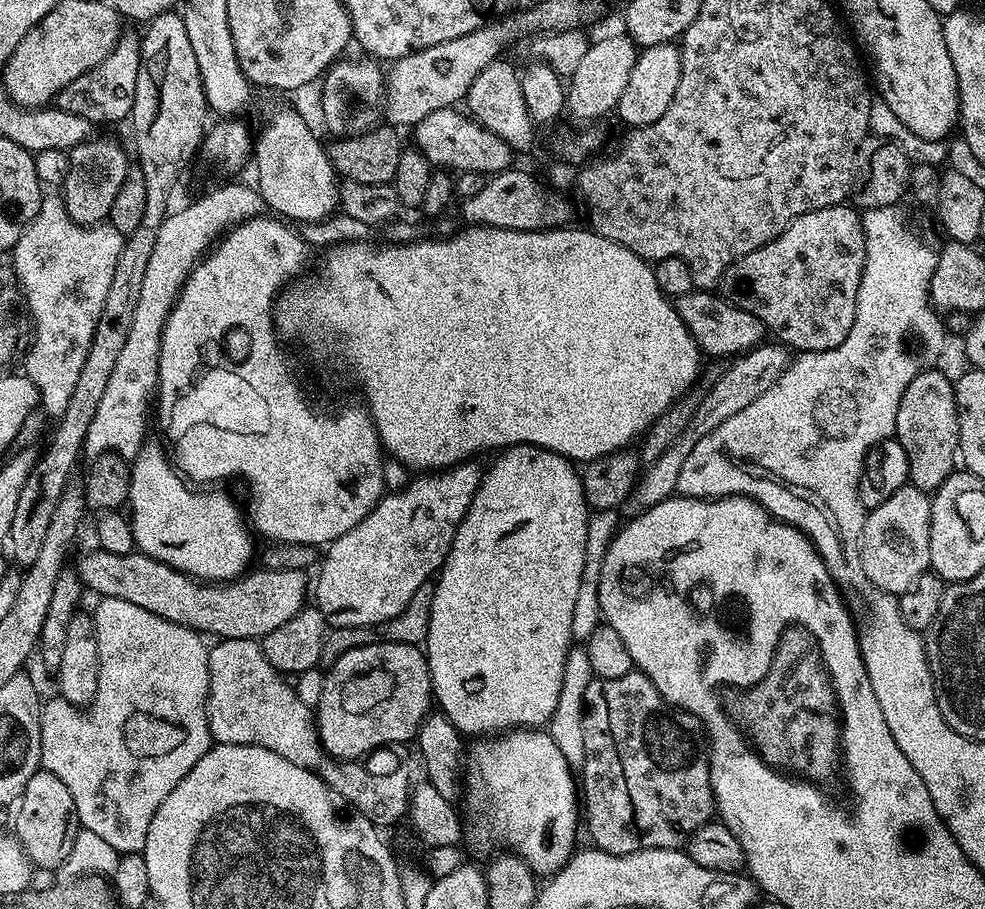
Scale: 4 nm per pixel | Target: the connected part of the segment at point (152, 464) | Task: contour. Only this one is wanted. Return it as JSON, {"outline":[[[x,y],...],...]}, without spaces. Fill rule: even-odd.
{"outline":[[[152,442],[140,449],[130,469],[126,504],[132,507],[132,539],[139,551],[205,582],[227,582],[245,575],[247,564],[254,560],[253,533],[230,497],[212,492],[216,490],[197,490],[177,471],[165,449]]]}

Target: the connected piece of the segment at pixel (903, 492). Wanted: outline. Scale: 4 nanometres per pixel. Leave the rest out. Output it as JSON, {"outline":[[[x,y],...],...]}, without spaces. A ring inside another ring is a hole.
{"outline":[[[899,488],[882,506],[871,509],[863,517],[860,530],[860,561],[868,584],[882,592],[905,592],[919,576],[929,571],[930,514],[929,497],[917,488]]]}

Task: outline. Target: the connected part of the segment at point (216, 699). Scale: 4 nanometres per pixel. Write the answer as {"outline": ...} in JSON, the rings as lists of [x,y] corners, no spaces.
{"outline":[[[221,639],[211,645],[208,654],[208,724],[210,734],[216,744],[249,744],[270,750],[294,766],[302,766],[316,773],[329,788],[334,789],[342,799],[351,804],[356,811],[367,816],[381,829],[402,821],[408,815],[408,797],[410,779],[404,772],[367,772],[360,762],[334,760],[320,745],[320,736],[316,733],[316,721],[311,707],[308,708],[296,697],[296,692],[287,684],[285,677],[276,671],[264,657],[264,649],[255,640]]]}

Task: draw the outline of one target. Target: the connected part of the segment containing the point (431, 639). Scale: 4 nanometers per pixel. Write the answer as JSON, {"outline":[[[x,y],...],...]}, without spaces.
{"outline":[[[514,444],[503,449],[497,456],[500,457],[481,475],[480,489],[474,494],[468,512],[454,534],[454,542],[450,546],[448,557],[438,569],[438,575],[434,580],[430,630],[426,641],[428,672],[432,676],[432,695],[435,703],[438,708],[440,704],[439,711],[447,716],[448,721],[462,734],[468,732],[492,734],[497,730],[511,729],[513,726],[547,725],[558,704],[559,691],[562,690],[563,667],[566,666],[567,654],[573,643],[571,622],[586,554],[590,509],[584,502],[584,486],[577,465],[557,452],[548,452],[545,448],[533,444]]]}

